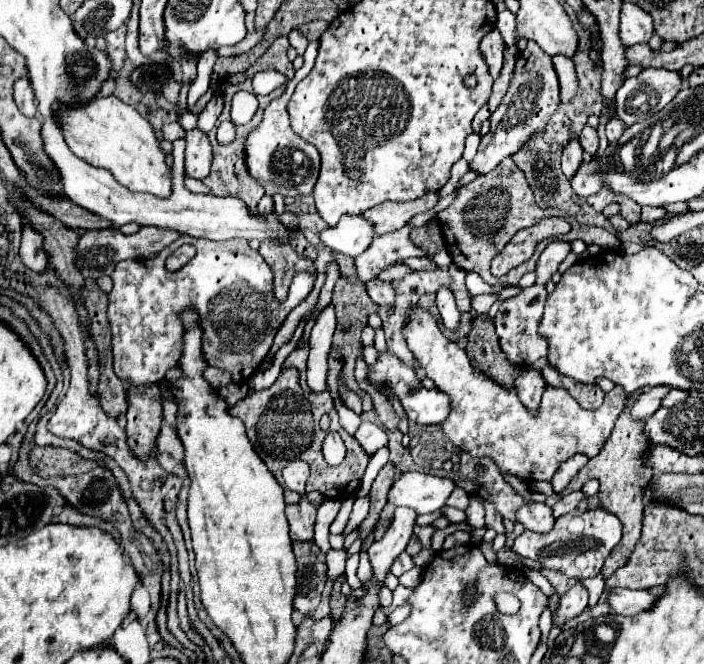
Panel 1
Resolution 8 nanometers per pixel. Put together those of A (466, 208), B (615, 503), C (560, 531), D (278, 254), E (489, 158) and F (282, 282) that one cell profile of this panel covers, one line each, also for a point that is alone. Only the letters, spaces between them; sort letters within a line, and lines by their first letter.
A
B
C
D F
E

